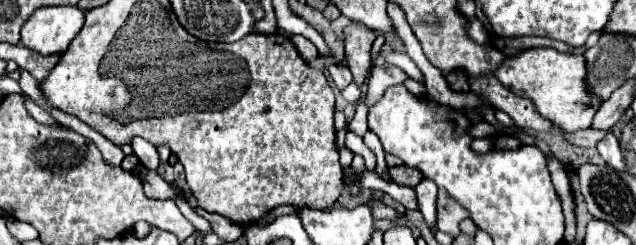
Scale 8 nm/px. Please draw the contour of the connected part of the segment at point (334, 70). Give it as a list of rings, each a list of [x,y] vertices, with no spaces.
[[[340,60],[338,64],[328,66],[328,70],[330,70],[330,76],[332,76],[332,80],[336,82],[338,90],[344,90],[344,88],[352,82],[352,74],[350,74],[350,70],[346,68],[346,64],[344,64],[342,60]]]

